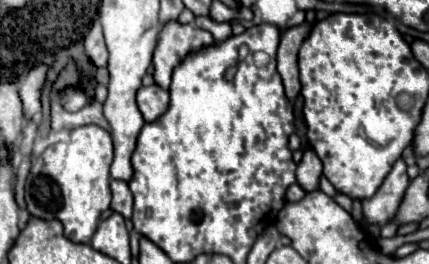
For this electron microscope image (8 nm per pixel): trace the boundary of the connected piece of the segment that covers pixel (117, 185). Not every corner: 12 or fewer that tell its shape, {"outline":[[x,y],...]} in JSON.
{"outline":[[112,180],[110,208],[128,220],[132,192],[122,180]]}

